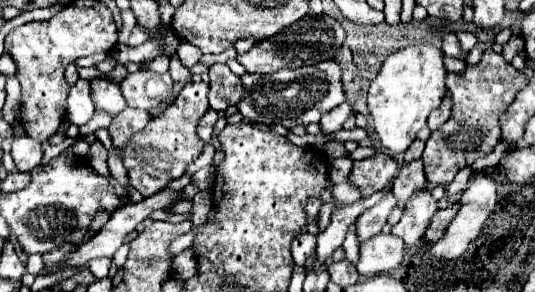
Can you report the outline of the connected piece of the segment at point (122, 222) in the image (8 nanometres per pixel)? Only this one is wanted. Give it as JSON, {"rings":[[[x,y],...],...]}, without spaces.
{"rings":[[[160,191],[156,195],[150,195],[148,199],[142,199],[140,203],[128,203],[122,209],[114,211],[114,217],[110,217],[110,221],[104,225],[104,229],[90,239],[86,245],[78,247],[78,251],[72,255],[70,263],[58,269],[44,269],[42,275],[48,273],[56,273],[62,269],[70,269],[70,267],[80,267],[86,261],[94,259],[94,257],[108,257],[112,259],[112,255],[118,251],[118,247],[124,243],[124,239],[128,237],[130,231],[134,231],[134,225],[142,223],[154,209],[164,209],[168,203],[176,201],[180,193],[170,193],[170,191]]]}

